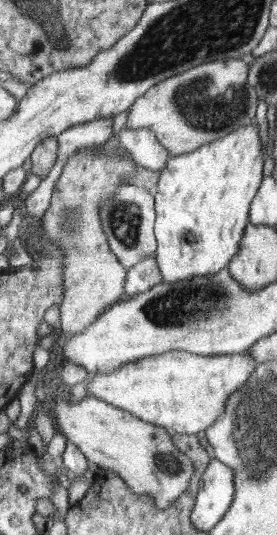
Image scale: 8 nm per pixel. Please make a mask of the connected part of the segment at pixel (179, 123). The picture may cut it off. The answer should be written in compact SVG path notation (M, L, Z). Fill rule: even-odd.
M237 59L209 62L176 74L148 90L130 108L125 126L156 131L158 141L169 151L170 157L178 157L194 153L202 146L252 124L256 94L248 82L246 63Z

